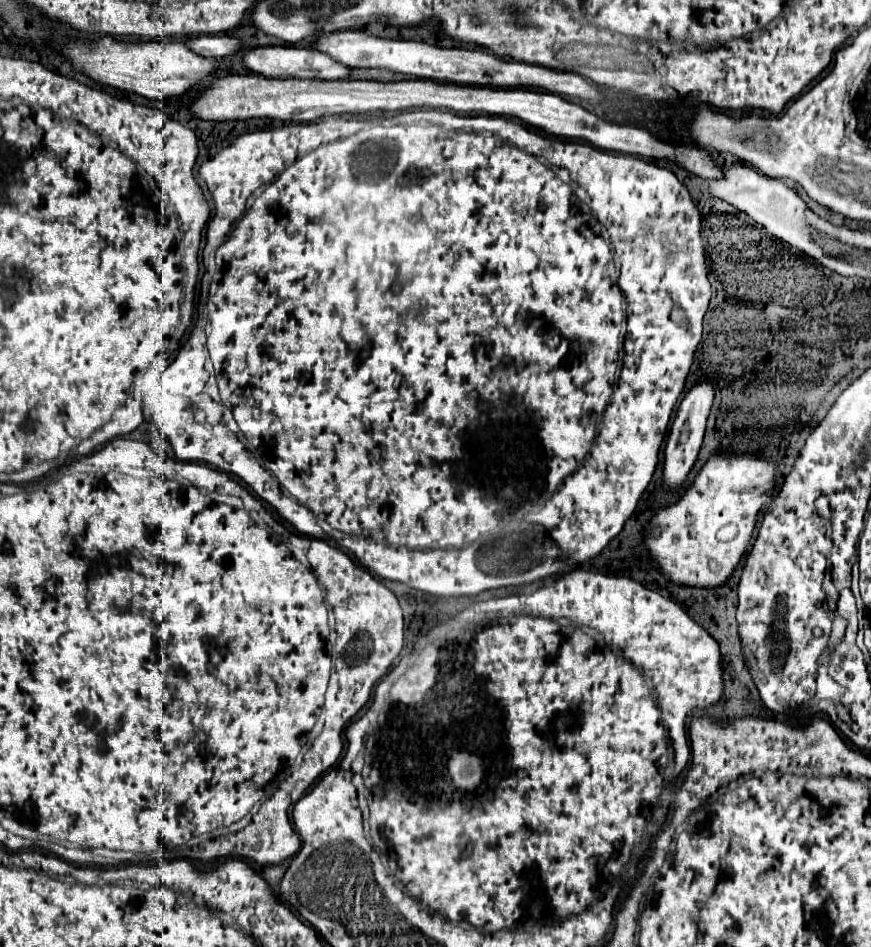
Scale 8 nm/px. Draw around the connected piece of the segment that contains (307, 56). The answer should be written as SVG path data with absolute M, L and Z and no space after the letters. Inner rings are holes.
M266 46L244 52L242 62L252 72L266 78L322 78L322 80L344 80L350 76L350 68L332 60L328 54L318 50L306 50L296 46Z

